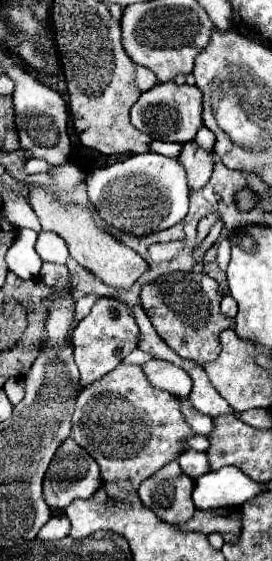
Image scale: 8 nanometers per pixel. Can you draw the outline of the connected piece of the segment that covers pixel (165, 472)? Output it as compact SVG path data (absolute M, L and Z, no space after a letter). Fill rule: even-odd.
M170 462L154 478L142 482L138 496L160 520L176 526L188 522L196 510L192 490L194 480L180 470L178 462Z

